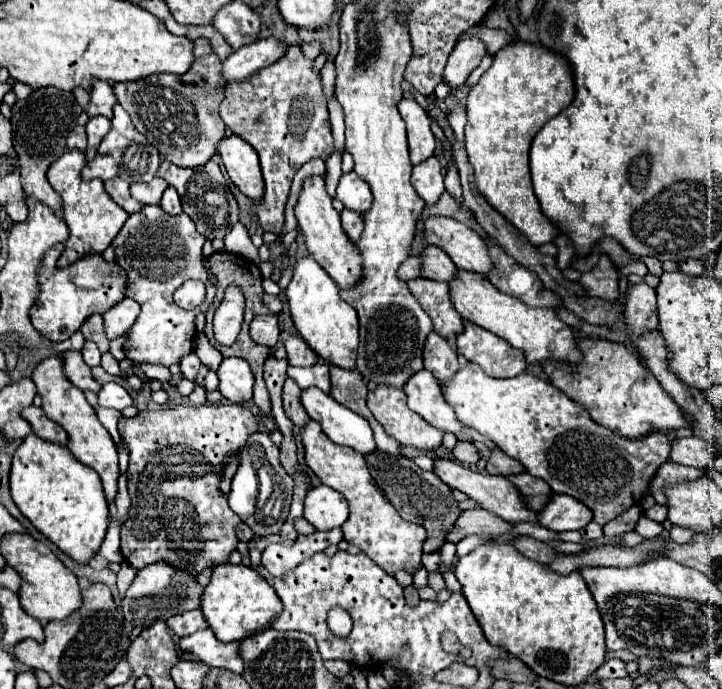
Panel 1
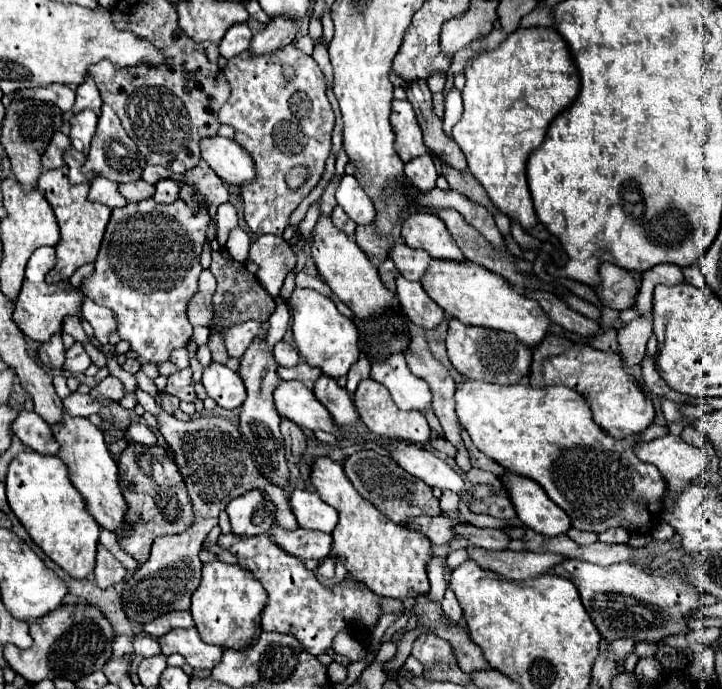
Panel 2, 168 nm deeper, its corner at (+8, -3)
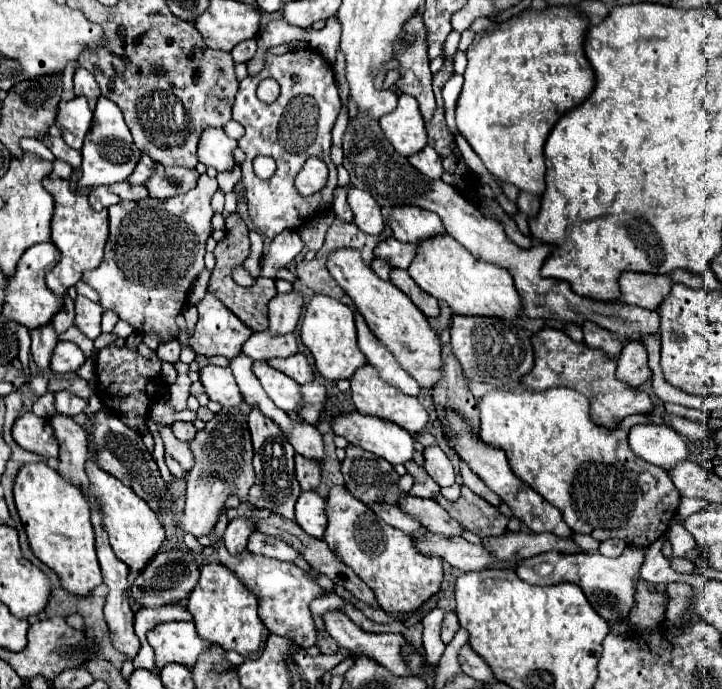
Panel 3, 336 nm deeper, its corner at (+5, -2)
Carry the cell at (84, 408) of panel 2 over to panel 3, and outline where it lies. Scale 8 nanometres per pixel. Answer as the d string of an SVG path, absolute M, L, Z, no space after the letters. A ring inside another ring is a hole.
M62 390L62 392L56 392L54 394L54 404L56 404L56 412L58 414L66 414L66 416L74 416L74 414L80 414L88 402L78 398L76 394L68 392L68 390Z

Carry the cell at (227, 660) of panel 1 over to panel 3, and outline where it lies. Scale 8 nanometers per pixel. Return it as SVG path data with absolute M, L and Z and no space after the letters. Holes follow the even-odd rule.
M164 622L148 632L148 644L156 654L156 666L164 668L170 662L192 668L198 654L210 648L210 642L196 634L194 622Z

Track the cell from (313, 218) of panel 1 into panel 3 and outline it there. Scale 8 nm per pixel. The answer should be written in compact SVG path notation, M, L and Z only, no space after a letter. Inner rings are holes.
M342 248L328 256L328 270L332 278L344 288L344 292L354 300L354 308L362 312L366 324L376 334L376 338L396 356L398 364L420 384L424 390L432 390L442 380L442 358L440 358L440 338L428 324L428 318L414 306L412 300L404 296L402 290L394 288L392 282L378 278L370 266L362 264L358 252Z

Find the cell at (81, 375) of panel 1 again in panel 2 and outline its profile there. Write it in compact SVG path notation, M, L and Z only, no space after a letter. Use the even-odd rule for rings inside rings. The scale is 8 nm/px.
M55 335L51 341L47 341L39 347L39 359L45 367L55 369L55 371L63 371L65 347L63 347L63 341L61 341L61 335Z

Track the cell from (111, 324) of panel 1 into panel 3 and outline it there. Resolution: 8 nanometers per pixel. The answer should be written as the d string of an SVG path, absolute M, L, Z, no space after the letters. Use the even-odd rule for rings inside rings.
M86 296L76 298L76 316L74 316L74 326L86 334L90 340L94 340L100 334L100 318L102 318L102 306L88 300Z

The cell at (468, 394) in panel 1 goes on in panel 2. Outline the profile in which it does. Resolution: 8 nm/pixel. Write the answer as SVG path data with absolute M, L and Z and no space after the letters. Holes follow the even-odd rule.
M467 379L455 391L455 403L459 423L467 429L475 447L481 449L487 457L495 459L507 471L537 481L545 489L549 499L555 501L571 517L571 525L575 529L601 533L609 527L623 527L631 533L643 535L657 525L657 519L661 515L661 499L665 493L665 479L659 469L655 469L655 465L639 461L639 457L635 455L635 445L667 435L665 427L653 423L641 435L615 439L599 429L599 425L595 425L589 405L583 401L583 397L579 397L579 393L571 391L569 387L537 389L521 383L493 385L477 379Z

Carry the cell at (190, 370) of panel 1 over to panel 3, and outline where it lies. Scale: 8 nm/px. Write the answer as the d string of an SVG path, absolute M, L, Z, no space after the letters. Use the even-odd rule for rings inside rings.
M178 340L164 342L164 344L158 346L156 354L158 354L160 360L166 360L166 362L172 362L174 364L178 360L178 356L180 356L180 342Z

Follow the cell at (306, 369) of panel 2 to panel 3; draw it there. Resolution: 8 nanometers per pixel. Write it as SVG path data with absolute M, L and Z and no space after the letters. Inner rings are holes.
M296 352L294 356L288 356L288 358L270 358L268 360L276 370L284 372L286 376L290 376L292 380L296 380L298 384L306 384L314 378L312 374L312 368L306 360L306 356L302 352Z

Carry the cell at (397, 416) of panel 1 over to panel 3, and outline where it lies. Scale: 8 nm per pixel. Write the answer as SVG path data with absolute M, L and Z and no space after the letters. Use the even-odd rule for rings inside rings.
M366 364L362 368L358 368L358 372L354 374L354 378L350 380L352 388L352 400L354 400L354 406L358 412L362 414L374 414L374 416L380 416L384 420L390 420L394 424L398 424L400 428L408 430L410 434L416 434L416 432L422 432L428 424L428 412L424 410L424 406L418 402L418 398L414 396L408 396L404 392L400 392L396 386L388 384L386 380L382 380L376 372L374 366Z

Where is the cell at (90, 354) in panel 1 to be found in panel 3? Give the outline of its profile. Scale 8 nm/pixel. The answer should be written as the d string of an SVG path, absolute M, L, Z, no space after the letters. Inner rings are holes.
M60 342L56 344L52 358L50 358L50 370L52 372L60 372L60 374L68 374L68 372L76 372L82 364L84 364L84 354L82 350L72 344L72 342Z

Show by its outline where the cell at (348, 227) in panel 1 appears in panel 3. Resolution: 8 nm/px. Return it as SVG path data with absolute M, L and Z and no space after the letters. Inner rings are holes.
M350 184L344 186L344 188L336 188L334 190L334 204L332 204L332 210L334 214L340 218L340 220L346 220L346 222L352 222L352 210L346 202L346 196L348 196L348 190L350 190Z

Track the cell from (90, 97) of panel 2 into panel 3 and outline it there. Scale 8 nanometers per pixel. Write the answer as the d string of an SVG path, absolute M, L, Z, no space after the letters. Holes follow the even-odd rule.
M78 68L76 74L74 74L74 94L76 94L76 96L80 96L80 94L86 96L90 108L94 110L96 100L98 100L98 96L100 96L100 88L98 88L94 76L92 76L86 68Z

